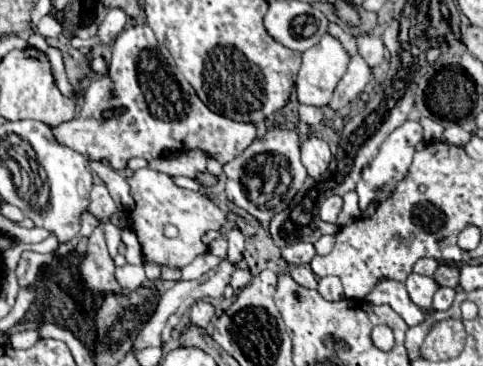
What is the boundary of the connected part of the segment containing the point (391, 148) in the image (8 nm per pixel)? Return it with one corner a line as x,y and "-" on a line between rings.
407,121
405,125
401,125
399,129
395,129
385,141
383,145
379,147
379,153
375,155
375,159
363,169
361,173
361,179
357,183
357,195
359,195
359,209
365,211
371,203
375,205
381,205
383,201
387,201
397,183
401,183
405,177
407,177
407,171
413,163
413,153
415,153
415,145
423,139
423,129
417,121

